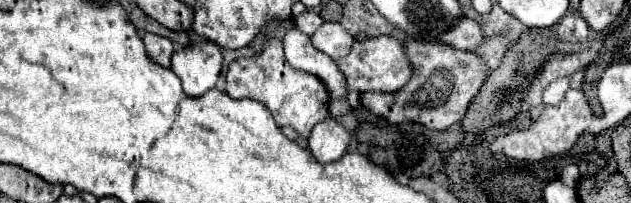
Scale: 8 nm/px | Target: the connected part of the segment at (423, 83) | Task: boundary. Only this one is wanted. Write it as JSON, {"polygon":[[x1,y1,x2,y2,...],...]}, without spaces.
{"polygon":[[406,42,406,50,414,64,412,80,398,92,364,92,362,104,378,116,384,116,392,124,400,122,418,122,432,130,446,130,452,124,460,122,468,110,468,104,478,94,480,86,486,80,484,62,472,54,454,50,442,44,422,44,422,42]]}

